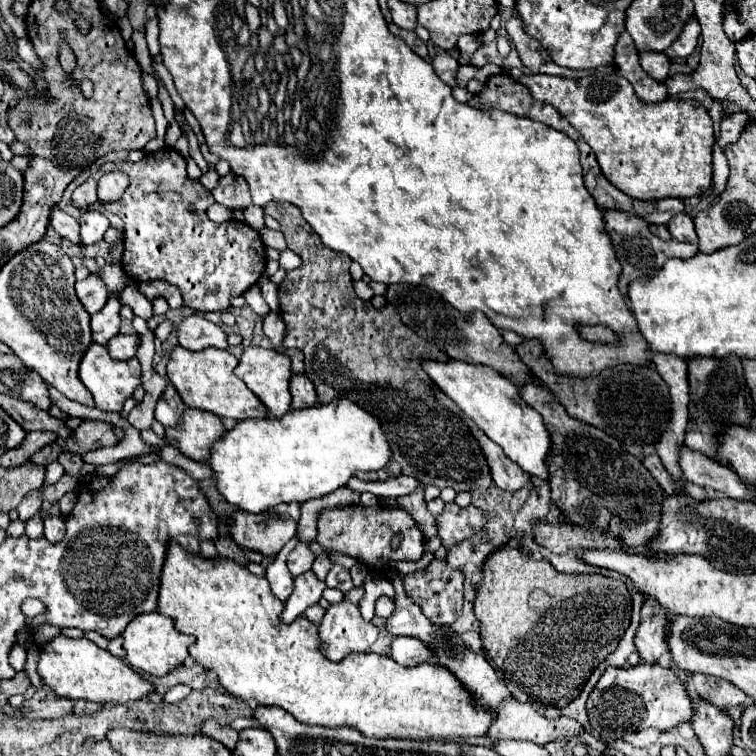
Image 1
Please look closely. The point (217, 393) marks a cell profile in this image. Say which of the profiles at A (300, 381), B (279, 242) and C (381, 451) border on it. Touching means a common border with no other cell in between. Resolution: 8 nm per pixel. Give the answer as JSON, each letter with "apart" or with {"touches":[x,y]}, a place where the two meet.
{"A":"apart","B":"apart","C":{"touches":[253,417]}}

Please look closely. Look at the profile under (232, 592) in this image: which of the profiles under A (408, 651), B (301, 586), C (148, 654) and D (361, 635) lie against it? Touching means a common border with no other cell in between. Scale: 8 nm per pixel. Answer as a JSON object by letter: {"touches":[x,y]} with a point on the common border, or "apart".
{"A":{"touches":[410,665]},"B":{"touches":[283,621]},"C":{"touches":[177,629]},"D":{"touches":[327,657]}}

